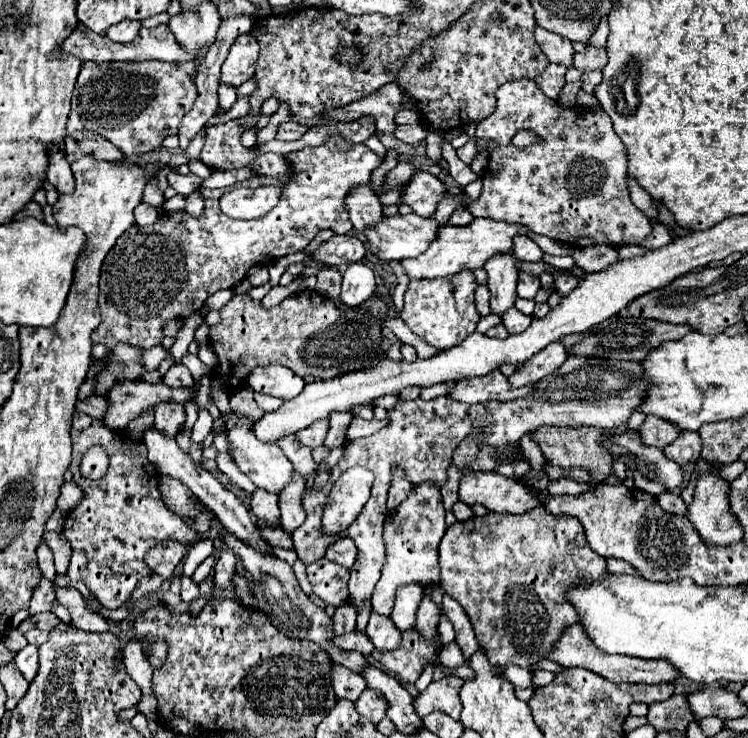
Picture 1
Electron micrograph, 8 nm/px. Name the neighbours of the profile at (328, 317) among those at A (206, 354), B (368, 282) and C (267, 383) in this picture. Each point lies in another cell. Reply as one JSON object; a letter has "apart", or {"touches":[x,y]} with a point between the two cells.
{"A":{"touches":[216,355]},"B":{"touches":[362,303]},"C":{"touches":[276,364]}}

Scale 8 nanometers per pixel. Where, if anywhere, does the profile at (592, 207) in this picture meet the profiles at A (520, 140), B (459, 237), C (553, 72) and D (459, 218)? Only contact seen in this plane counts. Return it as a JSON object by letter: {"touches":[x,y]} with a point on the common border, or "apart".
{"A":{"touches":[530,143]},"B":{"touches":[503,220]},"C":{"touches":[542,90]},"D":{"touches":[470,211]}}

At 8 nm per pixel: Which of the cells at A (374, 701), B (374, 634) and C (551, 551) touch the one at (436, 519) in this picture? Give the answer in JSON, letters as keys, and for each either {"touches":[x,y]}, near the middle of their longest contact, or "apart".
{"A":"apart","B":{"touches":[380,614]},"C":{"touches":[438,555]}}

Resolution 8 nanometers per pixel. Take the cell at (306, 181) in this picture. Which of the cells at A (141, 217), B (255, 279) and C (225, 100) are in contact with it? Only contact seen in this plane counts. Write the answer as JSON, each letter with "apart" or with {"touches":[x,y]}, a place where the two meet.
{"A":{"touches":[149,224]},"B":{"touches":[253,267]},"C":"apart"}

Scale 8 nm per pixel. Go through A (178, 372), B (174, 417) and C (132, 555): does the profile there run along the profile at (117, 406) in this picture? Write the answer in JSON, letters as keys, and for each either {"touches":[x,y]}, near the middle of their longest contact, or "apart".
{"A":{"touches":[176,388]},"B":{"touches":[168,400]},"C":{"touches":[110,428]}}

